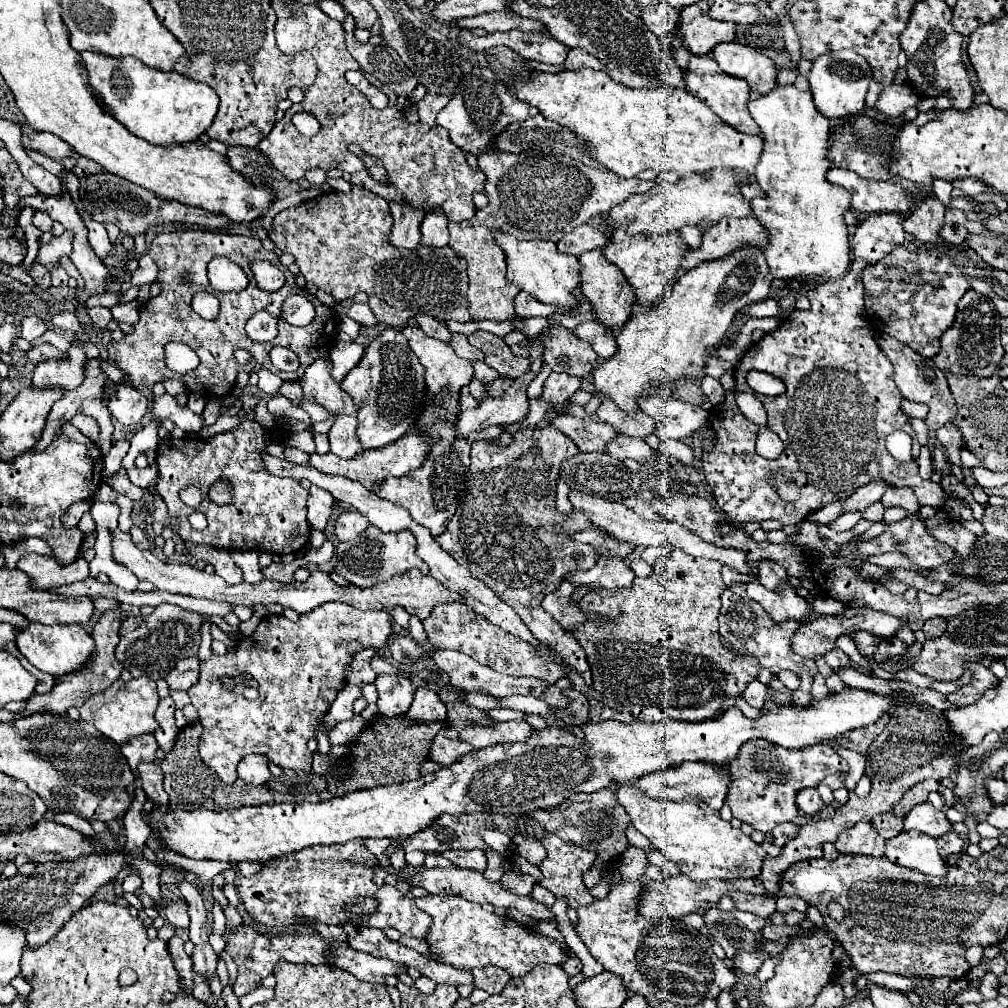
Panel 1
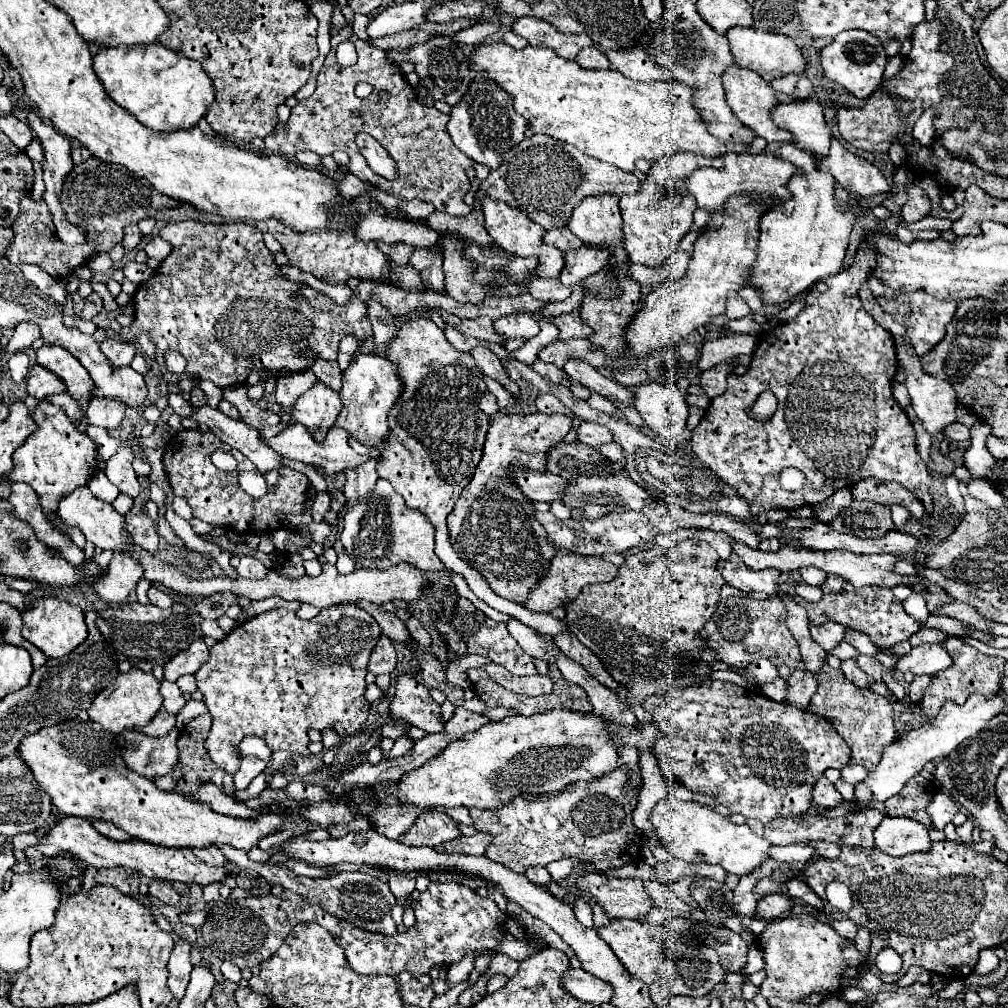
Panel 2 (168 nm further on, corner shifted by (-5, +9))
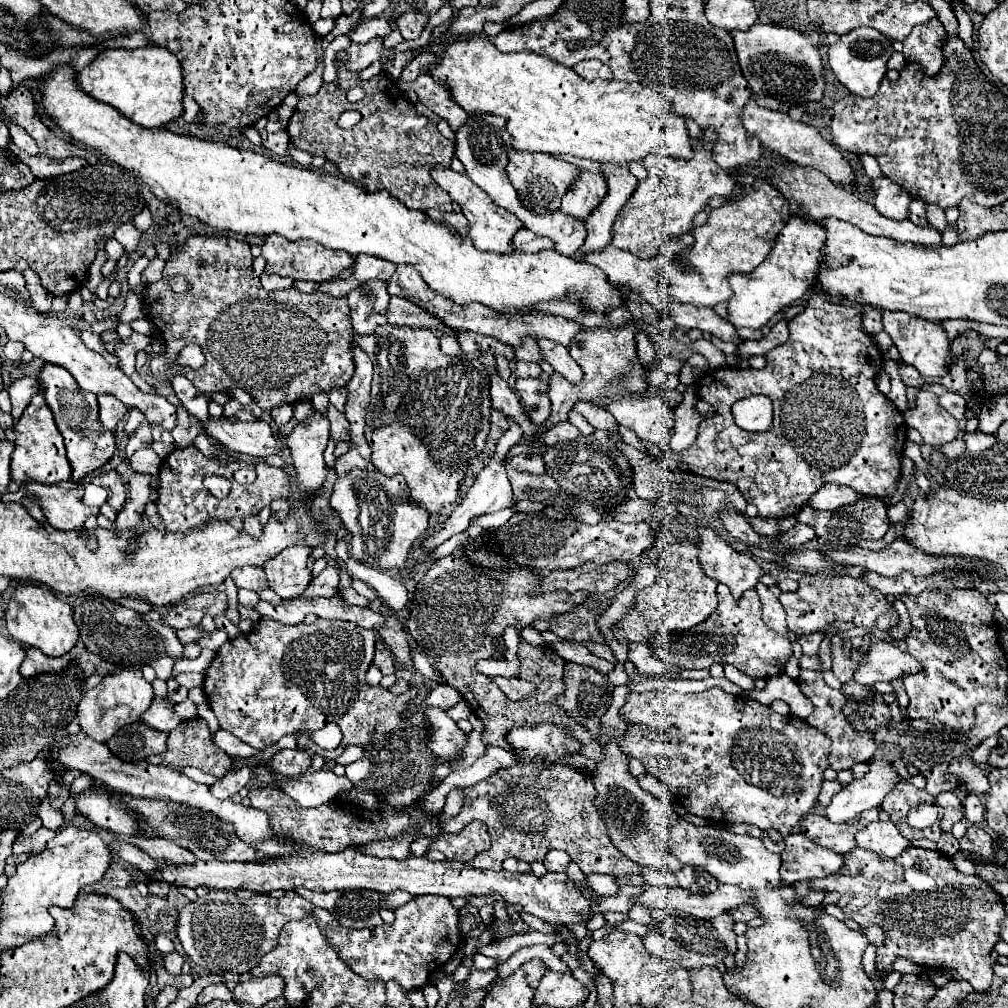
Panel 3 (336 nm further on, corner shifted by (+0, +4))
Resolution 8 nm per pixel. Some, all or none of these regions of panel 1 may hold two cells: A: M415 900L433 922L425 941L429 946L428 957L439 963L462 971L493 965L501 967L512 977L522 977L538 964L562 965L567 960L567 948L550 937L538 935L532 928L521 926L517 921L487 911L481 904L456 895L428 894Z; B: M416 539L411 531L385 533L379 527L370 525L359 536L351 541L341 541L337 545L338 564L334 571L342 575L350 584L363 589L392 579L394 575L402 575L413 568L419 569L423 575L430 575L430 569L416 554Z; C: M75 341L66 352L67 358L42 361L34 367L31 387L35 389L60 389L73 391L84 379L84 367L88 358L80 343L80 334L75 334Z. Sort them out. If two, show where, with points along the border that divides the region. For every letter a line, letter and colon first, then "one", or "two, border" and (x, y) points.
A: one
B: one
C: one

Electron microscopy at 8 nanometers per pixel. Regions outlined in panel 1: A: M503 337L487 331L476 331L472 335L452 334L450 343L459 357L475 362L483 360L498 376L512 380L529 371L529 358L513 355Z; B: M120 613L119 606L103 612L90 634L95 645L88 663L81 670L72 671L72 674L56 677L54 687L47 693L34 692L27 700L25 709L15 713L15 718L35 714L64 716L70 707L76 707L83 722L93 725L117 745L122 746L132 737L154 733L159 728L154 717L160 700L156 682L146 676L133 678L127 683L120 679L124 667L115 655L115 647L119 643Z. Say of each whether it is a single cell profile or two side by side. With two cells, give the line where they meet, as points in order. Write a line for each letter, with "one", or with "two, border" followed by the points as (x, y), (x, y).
A: two, border (467, 336), (466, 338), (481, 351), (483, 359)
B: two, border (119, 678), (103, 692), (91, 696), (79, 709)

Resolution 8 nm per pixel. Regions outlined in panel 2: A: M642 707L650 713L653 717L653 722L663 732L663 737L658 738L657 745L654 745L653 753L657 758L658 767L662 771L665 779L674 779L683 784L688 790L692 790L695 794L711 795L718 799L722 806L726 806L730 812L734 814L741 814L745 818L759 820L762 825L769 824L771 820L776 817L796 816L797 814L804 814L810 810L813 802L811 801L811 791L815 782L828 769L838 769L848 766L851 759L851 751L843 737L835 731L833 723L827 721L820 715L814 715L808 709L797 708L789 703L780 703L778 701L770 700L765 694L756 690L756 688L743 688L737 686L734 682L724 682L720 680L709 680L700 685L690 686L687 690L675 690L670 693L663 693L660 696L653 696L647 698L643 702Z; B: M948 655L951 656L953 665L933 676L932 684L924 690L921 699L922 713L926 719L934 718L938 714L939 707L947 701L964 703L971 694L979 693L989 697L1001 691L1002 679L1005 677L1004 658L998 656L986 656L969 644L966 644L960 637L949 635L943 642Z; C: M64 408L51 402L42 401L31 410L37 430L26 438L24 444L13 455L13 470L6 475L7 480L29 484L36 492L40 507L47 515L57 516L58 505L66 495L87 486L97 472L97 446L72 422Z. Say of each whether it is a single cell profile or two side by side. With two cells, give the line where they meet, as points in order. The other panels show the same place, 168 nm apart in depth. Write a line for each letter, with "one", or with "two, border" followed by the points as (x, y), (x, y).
A: one
B: one
C: one

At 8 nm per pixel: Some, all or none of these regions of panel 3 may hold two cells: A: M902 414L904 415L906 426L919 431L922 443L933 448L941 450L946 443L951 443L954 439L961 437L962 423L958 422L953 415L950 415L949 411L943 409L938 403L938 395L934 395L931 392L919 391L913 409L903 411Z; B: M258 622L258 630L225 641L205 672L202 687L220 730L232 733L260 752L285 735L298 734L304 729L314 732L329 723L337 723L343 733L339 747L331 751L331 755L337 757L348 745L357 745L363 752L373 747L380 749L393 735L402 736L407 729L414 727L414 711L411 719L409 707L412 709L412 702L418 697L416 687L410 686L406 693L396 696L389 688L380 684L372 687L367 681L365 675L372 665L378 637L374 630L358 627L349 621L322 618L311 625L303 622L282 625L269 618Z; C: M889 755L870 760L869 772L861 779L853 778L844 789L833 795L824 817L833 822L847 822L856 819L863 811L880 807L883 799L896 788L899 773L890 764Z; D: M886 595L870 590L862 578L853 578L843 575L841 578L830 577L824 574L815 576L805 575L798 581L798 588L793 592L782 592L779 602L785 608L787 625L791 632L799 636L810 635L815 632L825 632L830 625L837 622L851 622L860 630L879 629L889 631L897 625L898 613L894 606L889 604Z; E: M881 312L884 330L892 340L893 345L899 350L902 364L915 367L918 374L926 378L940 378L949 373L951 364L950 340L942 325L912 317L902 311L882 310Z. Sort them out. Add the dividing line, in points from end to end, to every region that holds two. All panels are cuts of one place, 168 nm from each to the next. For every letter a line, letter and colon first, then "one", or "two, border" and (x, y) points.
A: one
B: one
C: one
D: one
E: one

